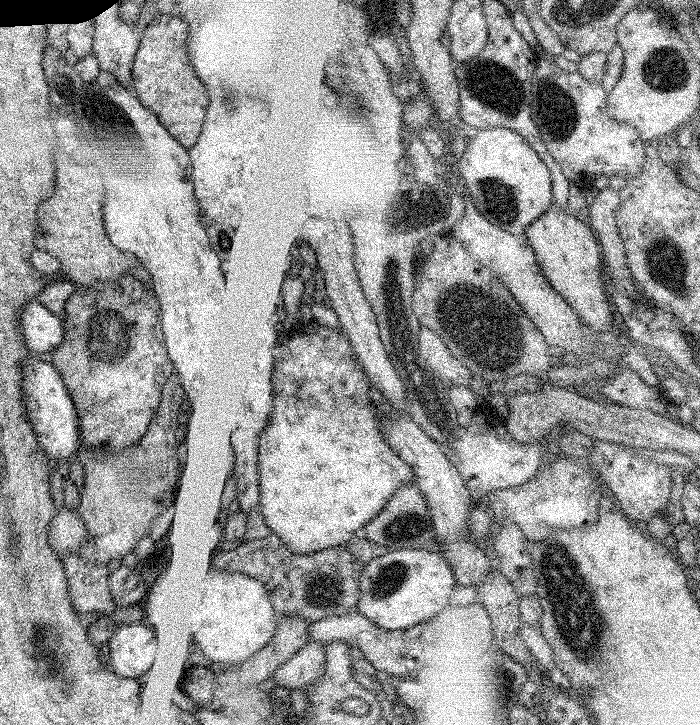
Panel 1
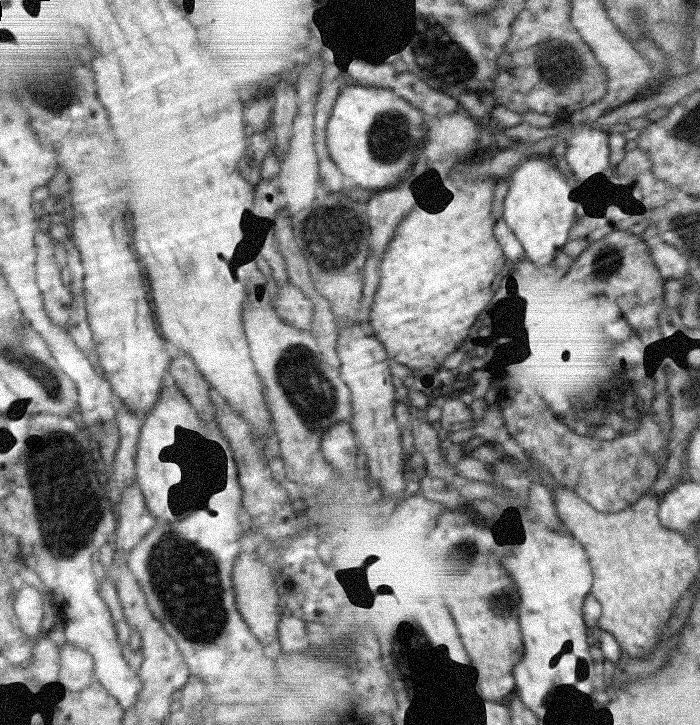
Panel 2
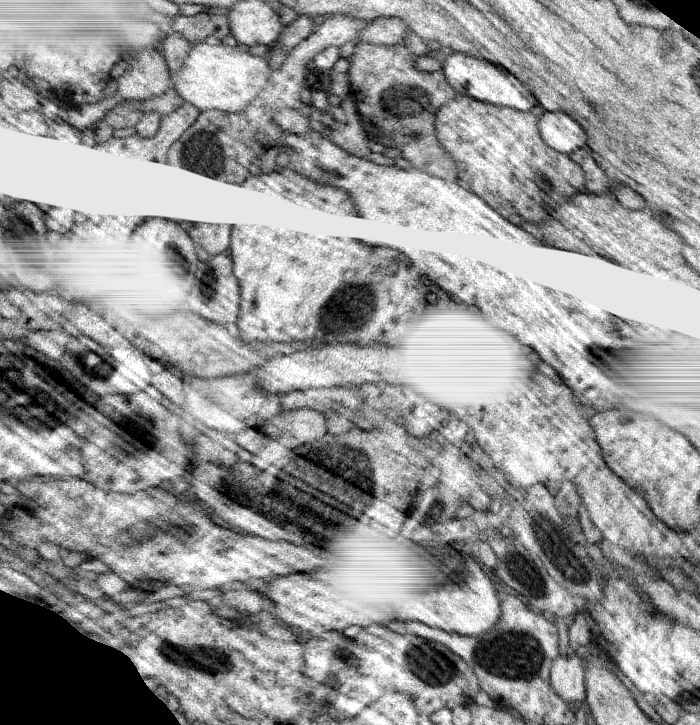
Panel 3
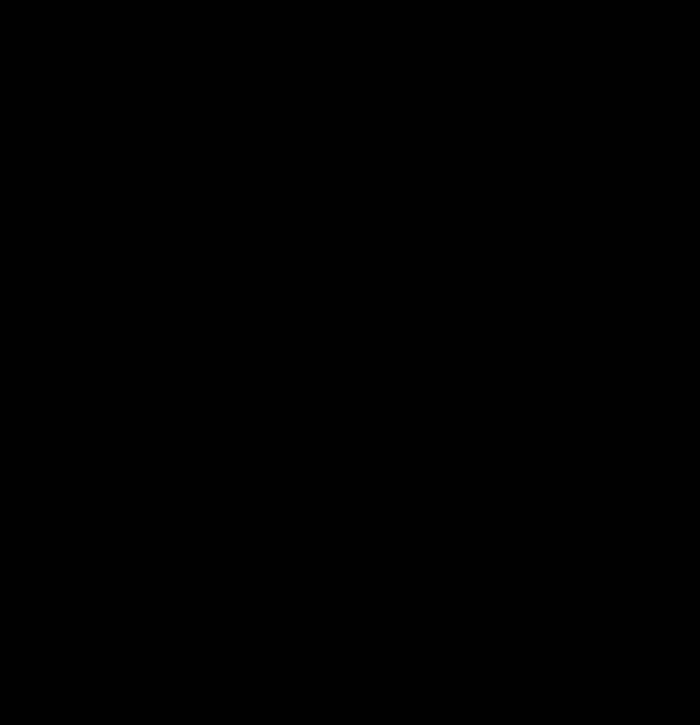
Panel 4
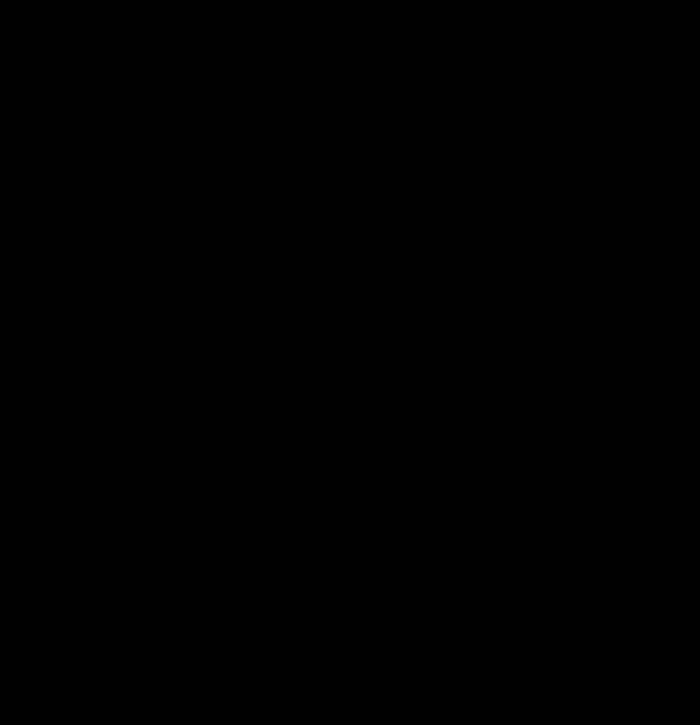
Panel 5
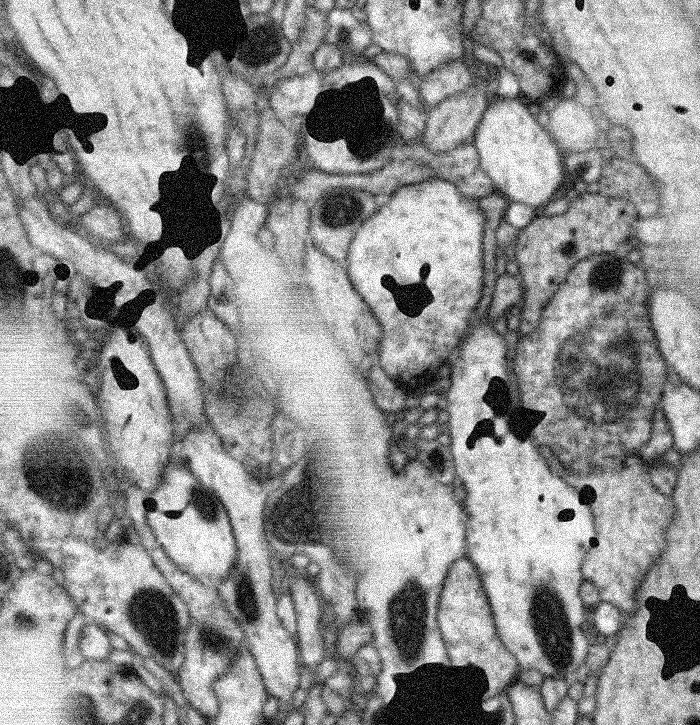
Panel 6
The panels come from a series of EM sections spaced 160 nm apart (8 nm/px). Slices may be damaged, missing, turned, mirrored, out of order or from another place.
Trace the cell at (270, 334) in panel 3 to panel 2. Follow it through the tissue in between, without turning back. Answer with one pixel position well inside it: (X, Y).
(443, 272)

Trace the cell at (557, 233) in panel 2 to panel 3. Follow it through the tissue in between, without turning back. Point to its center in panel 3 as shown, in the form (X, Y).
(223, 77)

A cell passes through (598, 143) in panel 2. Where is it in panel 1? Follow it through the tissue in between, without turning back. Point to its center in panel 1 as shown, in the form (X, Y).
(133, 652)

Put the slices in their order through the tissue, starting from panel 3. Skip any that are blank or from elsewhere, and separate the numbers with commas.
3, 1, 6, 2

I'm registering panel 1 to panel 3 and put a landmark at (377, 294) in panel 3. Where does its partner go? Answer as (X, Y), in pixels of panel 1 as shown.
(314, 375)

